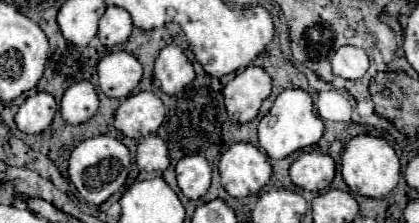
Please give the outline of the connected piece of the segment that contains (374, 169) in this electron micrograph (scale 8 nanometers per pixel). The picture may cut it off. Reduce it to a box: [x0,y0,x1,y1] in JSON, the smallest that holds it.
[341,134,401,198]

